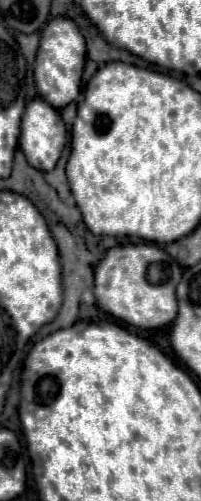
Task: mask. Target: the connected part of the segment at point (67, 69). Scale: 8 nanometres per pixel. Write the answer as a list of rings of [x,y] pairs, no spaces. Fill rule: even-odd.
[[[54,18],[42,30],[40,48],[36,54],[36,68],[34,68],[34,82],[38,94],[48,100],[54,108],[64,108],[74,102],[80,94],[80,80],[86,62],[86,42],[80,34],[78,26],[68,18]]]

